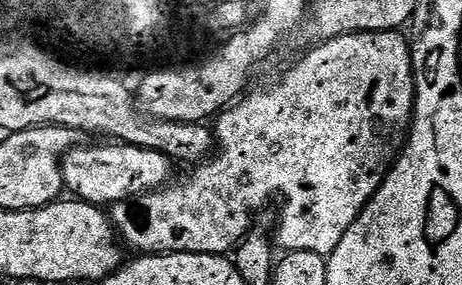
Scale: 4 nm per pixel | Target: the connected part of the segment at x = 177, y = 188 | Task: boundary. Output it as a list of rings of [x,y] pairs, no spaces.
[[[399,31],[342,35],[336,39],[330,39],[327,43],[310,48],[306,54],[307,56],[280,83],[273,84],[268,91],[259,91],[256,95],[248,94],[246,97],[240,98],[238,102],[226,108],[218,116],[219,124],[214,124],[213,127],[217,150],[213,157],[198,164],[192,170],[195,171],[192,175],[185,176],[180,183],[172,182],[158,191],[149,191],[145,195],[138,196],[137,201],[117,203],[110,208],[111,222],[115,224],[116,232],[128,248],[136,247],[139,250],[136,252],[139,253],[188,251],[194,255],[226,256],[235,251],[236,247],[246,238],[248,231],[252,229],[251,215],[257,214],[274,195],[280,195],[283,198],[283,216],[279,219],[278,246],[280,248],[283,246],[284,252],[304,251],[305,253],[321,253],[328,257],[335,252],[337,245],[341,245],[341,237],[345,237],[345,233],[349,233],[353,221],[357,221],[357,217],[367,207],[367,202],[375,196],[377,189],[387,180],[388,173],[395,166],[395,160],[399,158],[406,144],[411,129],[411,120],[415,113],[415,70],[411,64],[411,44],[408,36]]]

